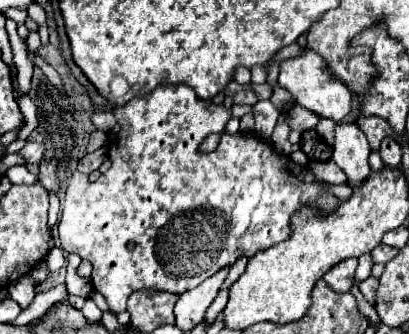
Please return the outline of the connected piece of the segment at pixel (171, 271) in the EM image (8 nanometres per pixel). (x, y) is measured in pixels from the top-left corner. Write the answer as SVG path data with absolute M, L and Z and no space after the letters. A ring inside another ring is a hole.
M162 86L156 88L150 96L142 96L142 98L134 98L124 106L118 106L114 110L116 116L116 126L108 132L108 158L112 162L112 166L96 180L96 182L88 182L88 176L82 172L74 172L72 180L68 184L66 190L66 198L64 198L64 208L62 208L62 216L58 222L58 236L60 236L60 244L66 252L74 252L80 258L92 262L92 284L94 288L106 298L110 312L118 314L126 310L126 300L134 290L142 290L142 288L154 288L158 286L158 290L166 290L172 294L184 294L190 288L196 288L198 284L202 284L202 280L214 276L214 272L218 272L218 268L230 266L236 262L238 256L248 254L254 256L254 252L270 248L272 244L278 244L282 240L286 240L290 236L290 214L304 202L304 204L314 204L326 212L332 212L338 204L338 198L330 192L324 192L320 186L320 180L316 180L312 176L312 172L306 166L298 166L290 160L290 156L280 154L276 148L272 148L268 144L268 140L262 140L260 136L254 134L228 134L226 132L226 124L230 120L230 110L226 110L224 106L216 106L210 100L202 100L196 96L196 92L192 88L182 86ZM210 134L220 134L220 144L214 152L200 152L200 144L204 142L206 136Z

